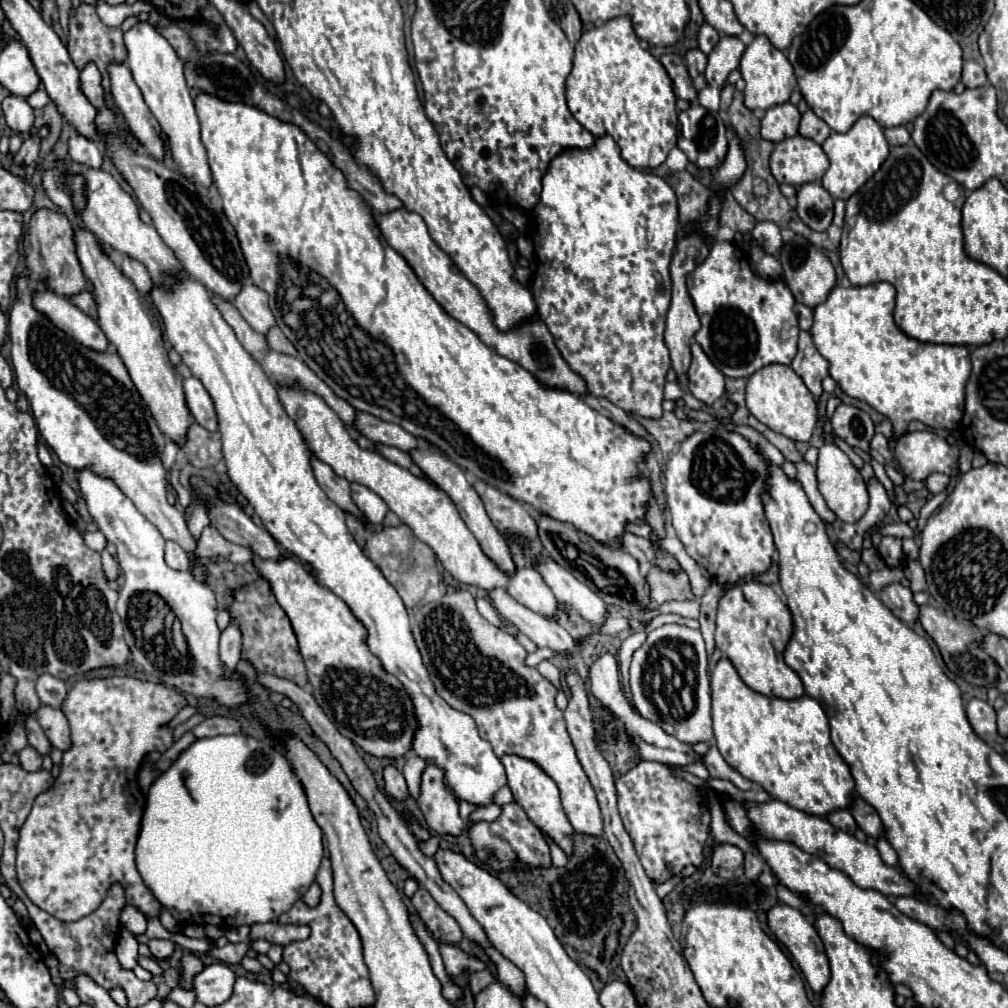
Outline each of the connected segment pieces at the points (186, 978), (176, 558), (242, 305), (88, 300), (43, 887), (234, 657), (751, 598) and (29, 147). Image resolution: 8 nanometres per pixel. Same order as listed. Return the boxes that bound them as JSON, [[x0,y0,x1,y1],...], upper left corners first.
[[179,955,203,989],[165,541,189,571],[233,283,275,335],[69,289,97,319],[17,675,185,921],[219,619,241,675],[715,581,805,699],[15,125,49,165]]

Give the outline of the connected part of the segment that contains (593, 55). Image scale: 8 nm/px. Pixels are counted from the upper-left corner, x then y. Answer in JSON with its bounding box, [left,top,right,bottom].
[567,17,677,169]

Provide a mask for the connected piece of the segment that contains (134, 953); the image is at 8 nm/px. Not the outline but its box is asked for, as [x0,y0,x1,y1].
[117,929,139,969]

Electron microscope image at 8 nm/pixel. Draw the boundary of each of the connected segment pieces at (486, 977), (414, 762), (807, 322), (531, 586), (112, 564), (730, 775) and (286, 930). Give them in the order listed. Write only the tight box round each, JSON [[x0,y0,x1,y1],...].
[[468,970,494,995],[403,755,427,797],[795,303,813,331],[279,391,559,619],[101,551,119,581],[703,747,751,791],[249,923,309,945]]

